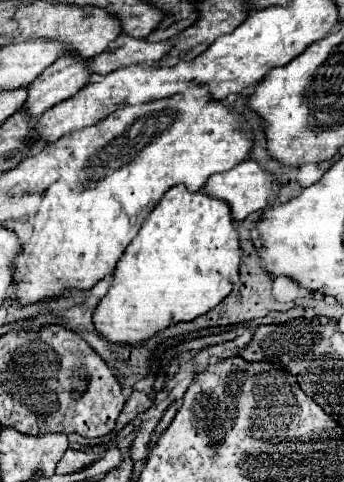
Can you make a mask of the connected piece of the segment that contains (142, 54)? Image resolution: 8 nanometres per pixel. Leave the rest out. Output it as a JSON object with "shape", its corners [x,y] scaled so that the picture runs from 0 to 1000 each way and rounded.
{"shape":[[[352,71],[317,104],[270,116],[270,154],[323,154],[340,141],[363,141],[381,133],[410,133],[410,129],[462,129],[468,116],[480,116],[497,100],[497,83],[480,87],[427,87],[416,79],[381,79]]]}

